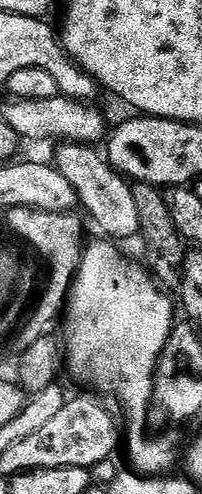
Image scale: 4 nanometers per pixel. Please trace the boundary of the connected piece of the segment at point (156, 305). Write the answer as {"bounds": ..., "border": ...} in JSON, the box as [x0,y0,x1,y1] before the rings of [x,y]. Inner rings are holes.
{"bounds":[65,241,177,476],"border":[[[88,241],[83,260],[79,263],[79,273],[71,283],[69,297],[65,302],[67,310],[67,346],[65,342],[65,366],[71,369],[73,377],[88,382],[96,391],[112,390],[123,405],[125,422],[125,446],[130,469],[144,476],[167,476],[175,466],[175,442],[171,438],[150,438],[147,435],[147,409],[153,406],[155,396],[155,371],[172,327],[177,322],[177,306],[171,303],[166,289],[157,285],[156,279],[142,265],[130,262],[116,243]]]}

